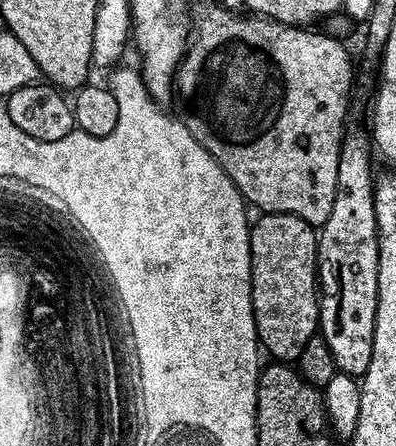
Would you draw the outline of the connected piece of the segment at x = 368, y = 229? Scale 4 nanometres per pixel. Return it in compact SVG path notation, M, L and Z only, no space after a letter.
M360 131L345 134L344 142L340 145L340 160L338 161L338 189L334 193L334 209L330 217L319 228L316 244L316 265L318 268L318 294L320 296L320 325L319 334L324 336L326 345L330 345L330 353L336 362L336 370L341 375L363 377L370 369L372 356L372 342L374 341L374 325L376 324L376 310L378 309L378 229L376 228L376 214L374 213L374 174L372 175L372 155L374 147L369 136Z

